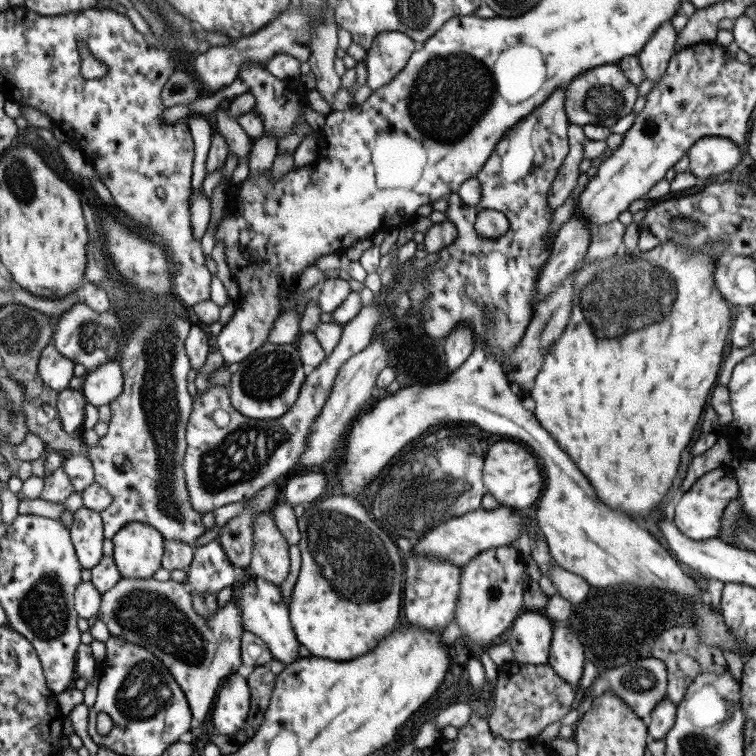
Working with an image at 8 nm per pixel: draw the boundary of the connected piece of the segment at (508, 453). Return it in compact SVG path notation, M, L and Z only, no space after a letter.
M495 442L484 456L481 471L482 484L499 505L512 509L527 508L537 502L542 493L542 471L537 458L517 442Z

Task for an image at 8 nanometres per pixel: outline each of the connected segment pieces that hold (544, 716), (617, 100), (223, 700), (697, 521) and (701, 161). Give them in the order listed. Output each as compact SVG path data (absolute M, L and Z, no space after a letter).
M512 663L500 669L496 679L492 712L487 718L493 738L532 740L545 726L561 721L575 700L575 687L559 678L549 664Z
M616 63L602 64L590 68L580 75L573 76L573 80L565 87L564 109L570 124L583 126L611 127L618 118L631 112L633 102L637 96L637 85L631 84Z
M231 674L223 680L212 705L211 724L219 736L233 736L245 723L250 706L245 678Z
M728 465L719 466L703 474L689 487L689 490L683 492L677 505L675 505L672 521L677 530L691 540L701 542L715 538L718 536L723 509L738 495L739 487L734 478L733 470Z
M704 136L696 140L687 151L688 172L698 180L725 178L737 166L741 148L727 138Z

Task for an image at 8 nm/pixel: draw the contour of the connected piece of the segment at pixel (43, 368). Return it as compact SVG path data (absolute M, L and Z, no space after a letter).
M51 344L42 348L36 364L40 379L55 392L62 391L68 386L68 382L73 378L74 361L65 358Z

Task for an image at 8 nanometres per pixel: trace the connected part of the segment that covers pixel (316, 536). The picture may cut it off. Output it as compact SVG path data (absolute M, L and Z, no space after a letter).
M328 496L325 499L311 501L305 504L303 513L296 520L300 539L296 544L300 550L300 567L296 581L291 591L291 601L288 606L289 620L295 633L295 638L300 646L304 646L313 657L326 658L334 661L346 661L363 653L369 652L383 637L387 636L401 619L402 610L402 584L404 581L404 563L401 551L397 548L394 539L387 538L383 528L379 526L377 520L371 520L369 514L363 510L363 506L347 496Z

